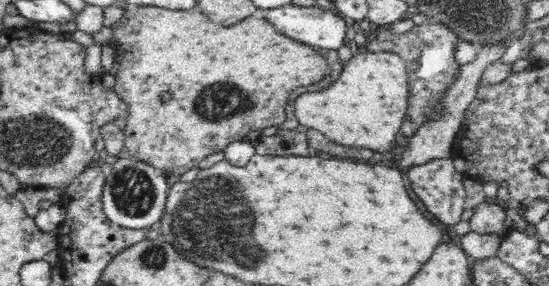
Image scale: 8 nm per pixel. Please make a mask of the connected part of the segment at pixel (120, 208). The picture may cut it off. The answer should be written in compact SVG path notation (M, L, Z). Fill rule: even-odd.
M115 157L112 161L113 169L105 176L105 186L101 192L101 204L107 218L125 229L136 230L149 229L155 222L161 222L170 186L167 176L140 158Z

